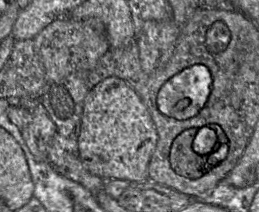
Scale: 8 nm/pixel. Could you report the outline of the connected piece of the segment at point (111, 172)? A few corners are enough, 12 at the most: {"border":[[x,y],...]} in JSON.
{"border":[[137,91],[87,95],[78,156],[102,179],[144,181],[157,144]]}

